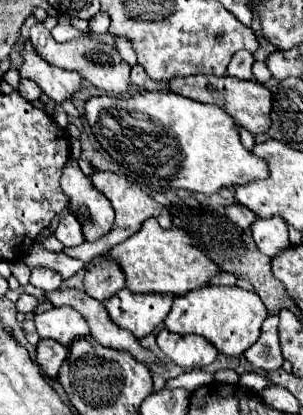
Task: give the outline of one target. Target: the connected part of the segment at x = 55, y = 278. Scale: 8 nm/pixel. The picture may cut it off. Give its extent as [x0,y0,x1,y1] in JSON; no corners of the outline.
[30,267,62,290]

